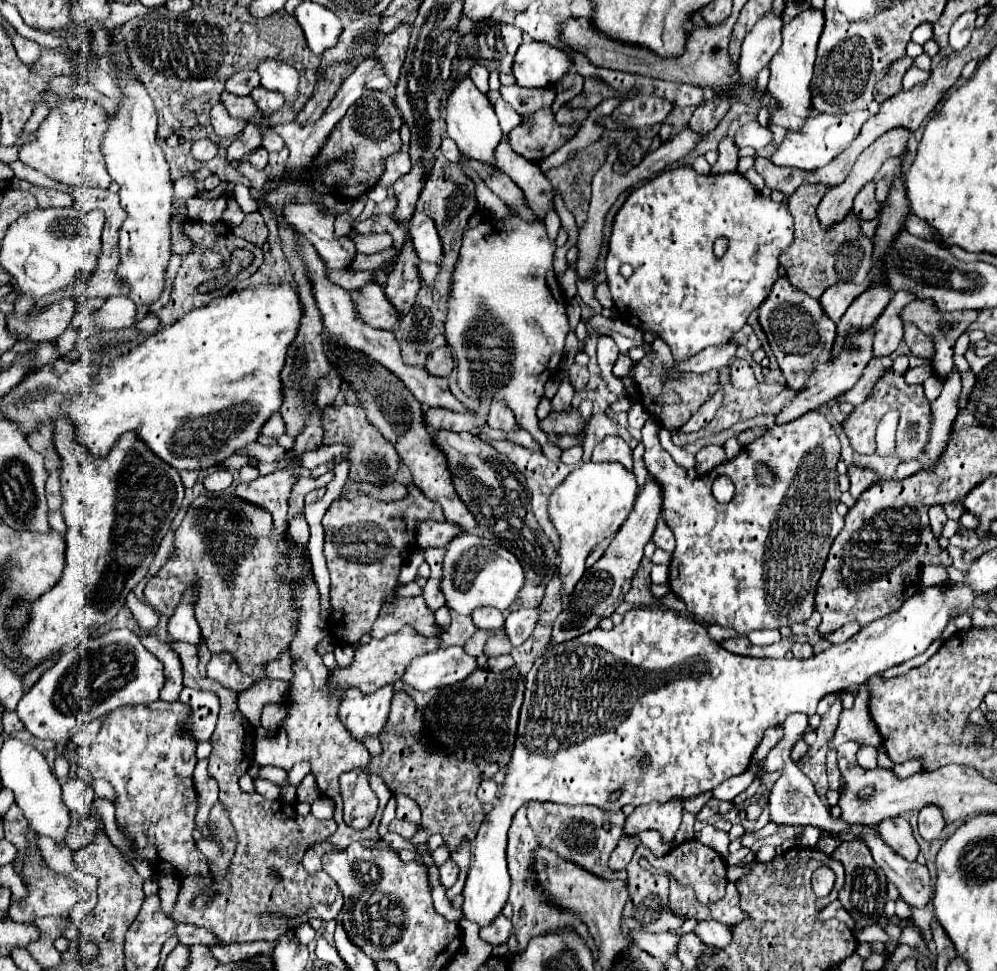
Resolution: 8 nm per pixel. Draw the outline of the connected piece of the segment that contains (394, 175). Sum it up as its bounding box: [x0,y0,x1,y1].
[379,152,411,186]

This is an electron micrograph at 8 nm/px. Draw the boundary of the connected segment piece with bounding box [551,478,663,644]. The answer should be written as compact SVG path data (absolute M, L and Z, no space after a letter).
M647 478L647 484L639 492L629 518L625 520L621 530L611 540L611 544L605 550L605 554L601 556L601 560L585 570L583 578L573 588L571 596L565 598L563 612L553 622L551 644L561 644L567 640L573 640L573 638L597 628L599 622L603 618L609 618L615 612L615 608L623 602L623 596L631 588L631 578L637 572L637 566L643 558L643 548L651 540L655 524L661 518L661 502L663 502L661 486L653 478Z

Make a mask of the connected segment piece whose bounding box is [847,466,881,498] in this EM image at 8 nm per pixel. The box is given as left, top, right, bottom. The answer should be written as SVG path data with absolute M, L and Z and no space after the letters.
M849 466L849 478L851 478L851 496L857 498L863 490L867 490L871 484L875 484L877 480L881 480L881 476L877 472L873 472L871 468L861 468L861 466Z

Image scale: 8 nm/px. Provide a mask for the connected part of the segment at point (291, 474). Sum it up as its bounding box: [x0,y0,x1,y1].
[235,466,297,532]

